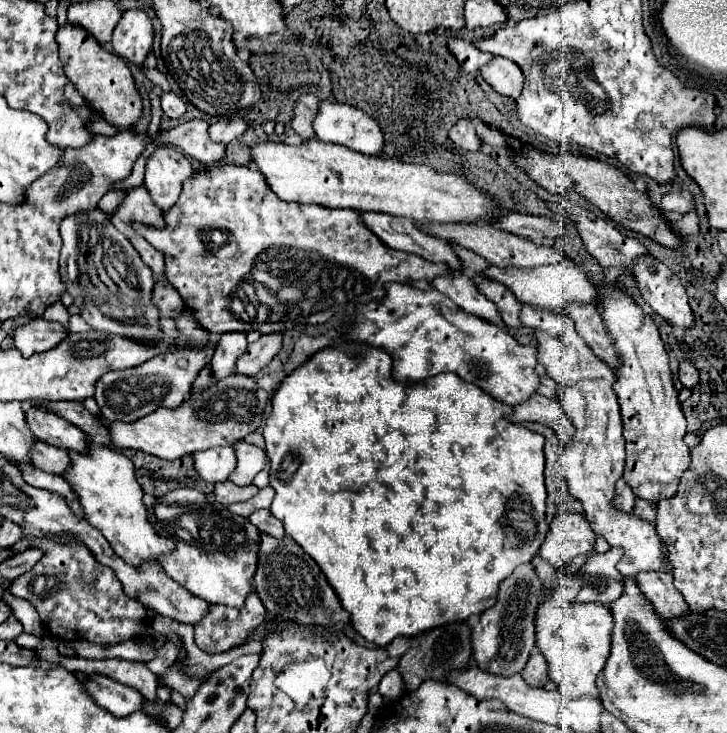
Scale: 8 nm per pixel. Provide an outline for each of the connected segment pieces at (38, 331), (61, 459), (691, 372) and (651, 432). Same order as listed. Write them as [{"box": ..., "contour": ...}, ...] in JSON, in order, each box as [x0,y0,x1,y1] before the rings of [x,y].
[{"box":[14,317,66,357],"contour":[[[38,317],[14,329],[14,347],[22,353],[22,357],[30,357],[34,353],[52,349],[64,337],[66,337],[66,331],[60,323],[50,323]]]},{"box":[30,441,70,475],"contour":[[[34,441],[32,449],[30,449],[30,461],[34,467],[38,467],[46,473],[54,473],[54,475],[64,473],[66,465],[70,465],[68,453],[64,449],[46,445],[42,441]]]},{"box":[678,361,698,389],"contour":[[[680,361],[680,367],[678,367],[678,379],[682,381],[684,387],[694,389],[694,387],[698,385],[698,369],[696,369],[690,361]]]},{"box":[598,285,690,503],"contour":[[[598,285],[600,291],[604,287],[616,289],[616,293],[612,297],[602,295],[604,301],[600,303],[598,311],[602,313],[602,319],[606,321],[606,329],[614,337],[616,349],[622,355],[622,367],[616,369],[618,381],[614,385],[614,391],[618,395],[618,403],[620,403],[620,409],[622,409],[622,421],[624,421],[624,439],[626,439],[626,471],[624,471],[624,477],[630,483],[630,487],[634,489],[636,497],[658,503],[662,499],[672,499],[676,495],[680,477],[690,467],[690,451],[688,451],[688,445],[684,443],[686,419],[684,419],[684,413],[680,409],[678,391],[672,383],[668,353],[664,351],[664,343],[658,335],[658,327],[654,325],[654,321],[650,317],[644,315],[644,311],[634,303],[634,299],[630,299],[630,295],[620,285]]]}]

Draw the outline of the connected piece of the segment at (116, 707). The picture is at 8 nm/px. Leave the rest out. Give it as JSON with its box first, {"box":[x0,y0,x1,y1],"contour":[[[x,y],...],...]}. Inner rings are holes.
{"box":[84,675,144,717],"contour":[[[90,675],[88,681],[84,681],[86,691],[98,705],[108,709],[114,717],[128,717],[136,711],[142,711],[144,697],[128,685],[122,685],[110,677],[102,675]]]}

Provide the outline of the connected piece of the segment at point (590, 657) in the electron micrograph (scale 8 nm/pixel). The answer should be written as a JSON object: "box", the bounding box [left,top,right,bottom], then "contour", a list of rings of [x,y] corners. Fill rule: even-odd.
{"box":[534,571,614,697],"contour":[[[578,571],[564,573],[562,579],[552,587],[552,593],[544,595],[544,601],[538,605],[536,619],[534,619],[536,647],[542,651],[546,663],[548,663],[550,677],[556,681],[556,685],[560,689],[564,689],[564,693],[568,697],[584,697],[584,695],[596,697],[598,695],[596,675],[602,671],[602,667],[606,663],[606,657],[610,655],[610,633],[612,633],[612,627],[614,627],[614,619],[612,619],[612,613],[606,605],[574,601],[580,587],[582,587],[582,581],[578,579]]]}

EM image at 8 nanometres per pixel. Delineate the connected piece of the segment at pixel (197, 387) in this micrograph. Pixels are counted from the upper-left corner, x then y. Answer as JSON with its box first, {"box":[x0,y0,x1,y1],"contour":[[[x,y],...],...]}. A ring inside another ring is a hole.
{"box":[194,367,216,391],"contour":[[[206,367],[206,369],[202,369],[198,381],[194,381],[194,391],[206,391],[214,381],[216,379],[210,375],[210,367]]]}

